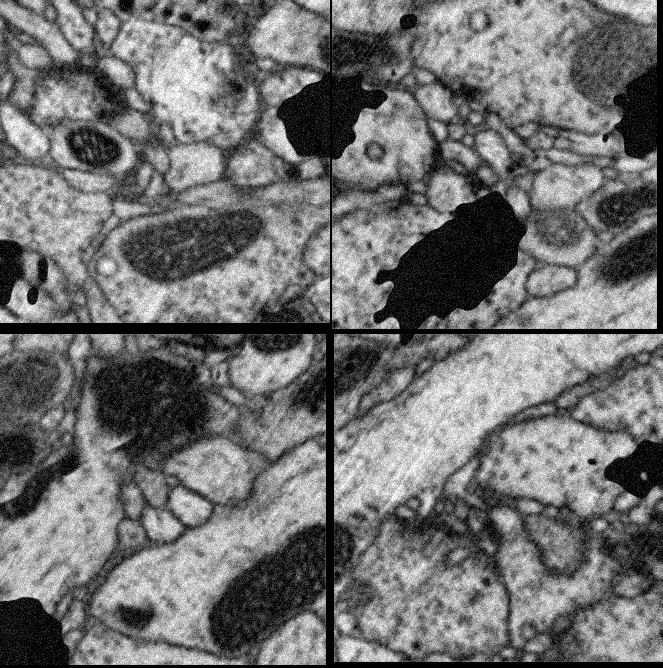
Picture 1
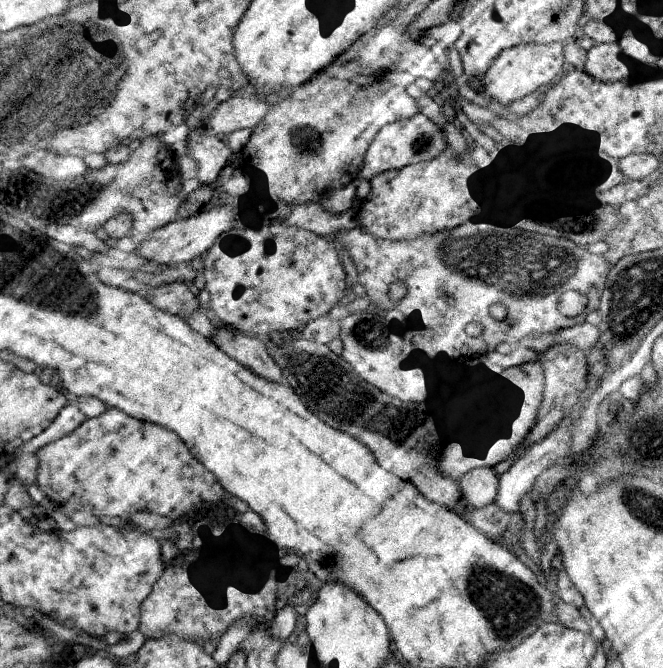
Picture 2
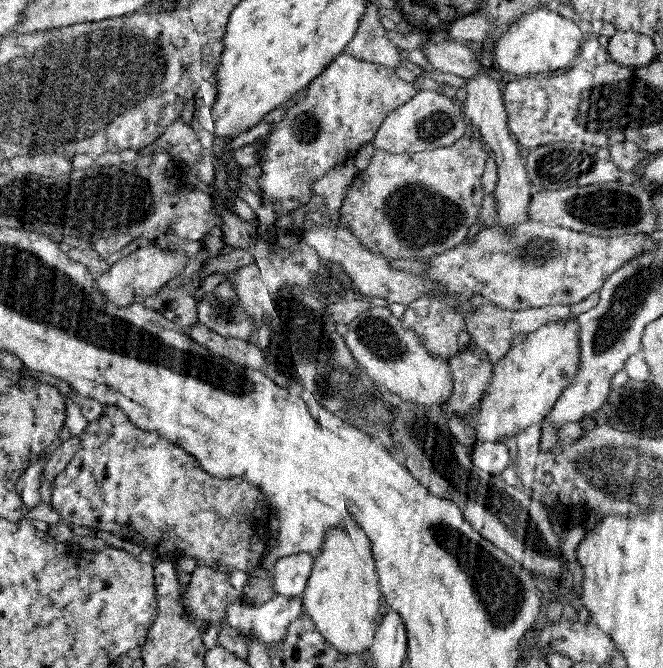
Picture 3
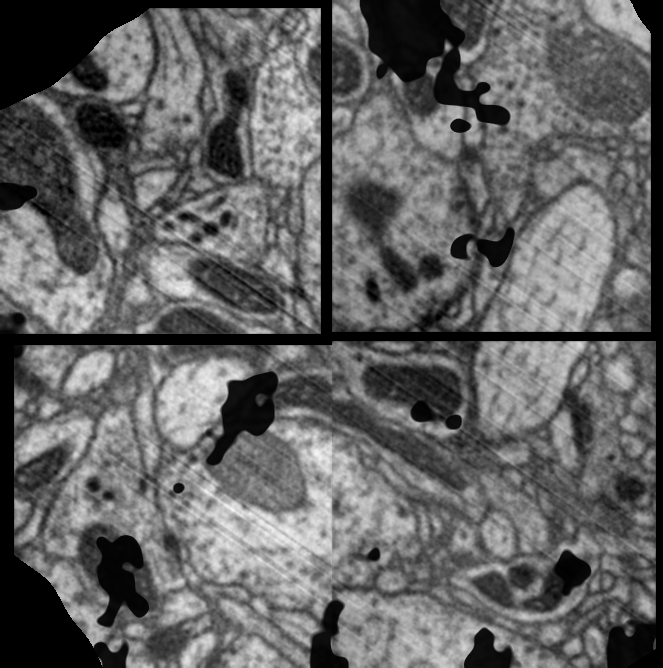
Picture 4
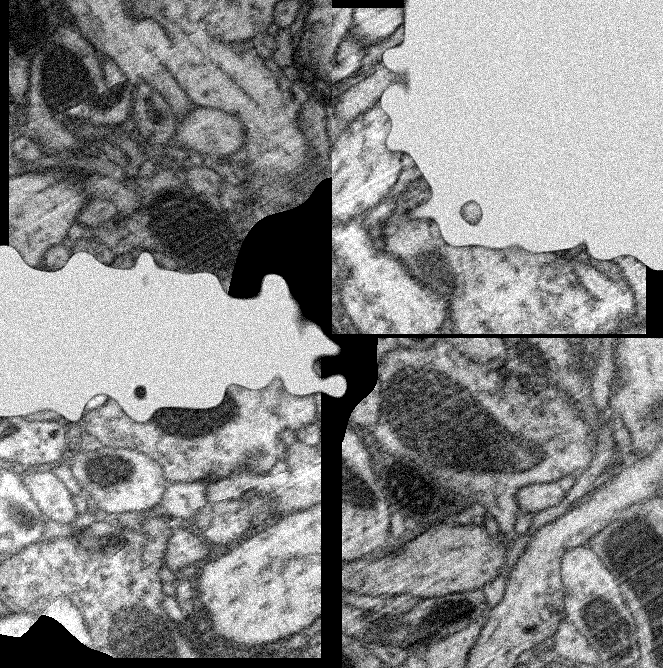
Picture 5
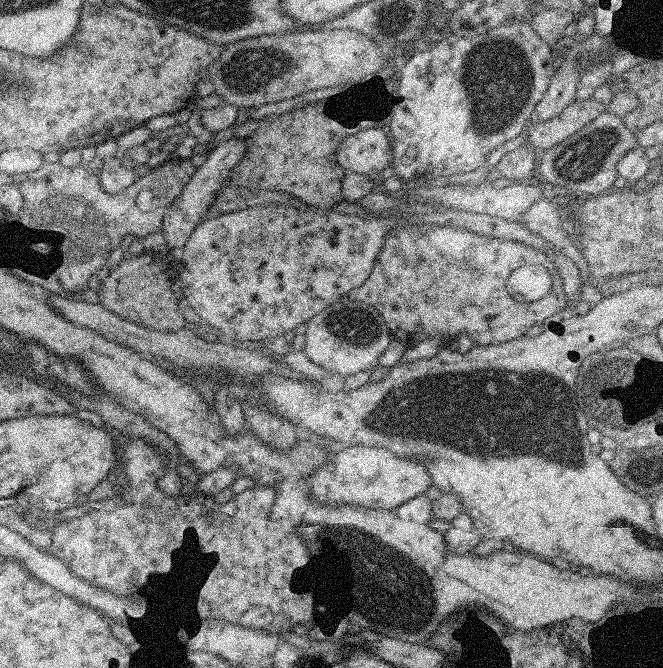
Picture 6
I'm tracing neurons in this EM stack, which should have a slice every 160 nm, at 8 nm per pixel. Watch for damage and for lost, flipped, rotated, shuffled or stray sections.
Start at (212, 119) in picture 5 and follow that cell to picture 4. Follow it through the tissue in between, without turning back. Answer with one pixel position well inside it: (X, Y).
(497, 537)

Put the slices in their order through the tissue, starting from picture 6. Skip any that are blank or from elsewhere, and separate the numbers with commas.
6, 1, 2, 3, 5, 4

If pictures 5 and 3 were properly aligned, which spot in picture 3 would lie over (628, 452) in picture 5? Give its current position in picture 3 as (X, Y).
(449, 520)

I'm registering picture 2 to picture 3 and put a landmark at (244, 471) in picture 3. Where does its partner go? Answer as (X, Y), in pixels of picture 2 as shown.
(241, 459)

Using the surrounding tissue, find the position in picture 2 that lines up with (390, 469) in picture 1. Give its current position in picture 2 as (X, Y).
(261, 468)

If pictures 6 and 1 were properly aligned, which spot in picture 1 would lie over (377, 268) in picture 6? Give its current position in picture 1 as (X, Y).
(283, 251)

